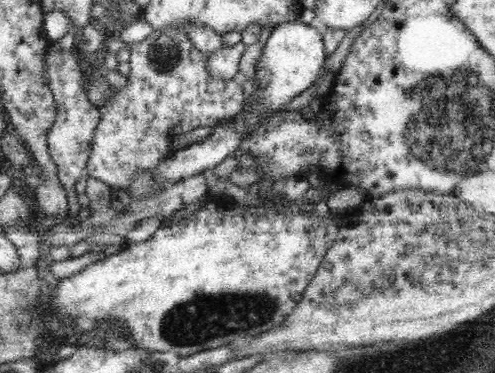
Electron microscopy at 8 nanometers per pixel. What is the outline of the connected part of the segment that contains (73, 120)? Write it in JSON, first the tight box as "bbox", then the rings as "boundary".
{"bbox":[46,41,100,220],"boundary":[[[52,41],[47,52],[47,78],[56,104],[56,119],[46,136],[49,154],[57,165],[57,176],[68,192],[69,215],[76,220],[81,210],[75,190],[77,179],[86,175],[94,128],[100,121],[98,108],[90,103],[86,89],[84,69],[80,67],[75,49],[59,51]]]}

